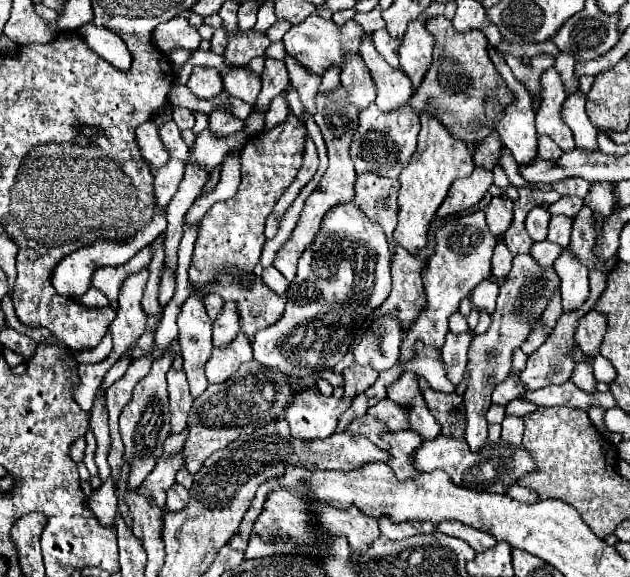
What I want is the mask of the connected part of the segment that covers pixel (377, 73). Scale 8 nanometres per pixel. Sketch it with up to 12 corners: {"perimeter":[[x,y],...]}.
{"perimeter":[[369,34],[361,42],[381,112],[397,110],[413,94],[411,80],[377,54]]}

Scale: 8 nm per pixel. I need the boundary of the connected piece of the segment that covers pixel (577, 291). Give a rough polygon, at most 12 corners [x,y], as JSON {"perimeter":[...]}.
{"perimeter":[[569,250],[555,260],[563,312],[589,298],[589,272]]}

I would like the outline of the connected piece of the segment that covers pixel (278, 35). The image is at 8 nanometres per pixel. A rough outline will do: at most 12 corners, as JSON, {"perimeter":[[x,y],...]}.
{"perimeter":[[285,20],[277,22],[269,28],[269,40],[279,42],[289,28]]}

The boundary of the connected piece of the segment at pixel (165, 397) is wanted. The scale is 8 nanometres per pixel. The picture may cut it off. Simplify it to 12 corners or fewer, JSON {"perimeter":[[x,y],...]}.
{"perimeter":[[153,360],[119,416],[129,486],[155,468],[171,434],[167,370]]}

